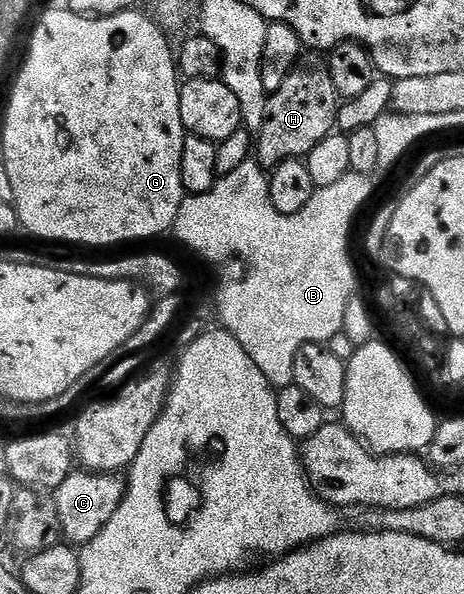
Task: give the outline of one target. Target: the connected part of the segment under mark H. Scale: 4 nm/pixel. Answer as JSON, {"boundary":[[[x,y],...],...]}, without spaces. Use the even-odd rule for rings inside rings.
{"boundary":[[[320,56],[310,57],[313,57],[310,61],[302,60],[293,68],[279,91],[269,94],[265,118],[255,137],[255,160],[266,171],[272,171],[284,161],[308,157],[309,152],[337,128],[337,108],[343,99],[335,91],[328,64],[317,58]]]}

